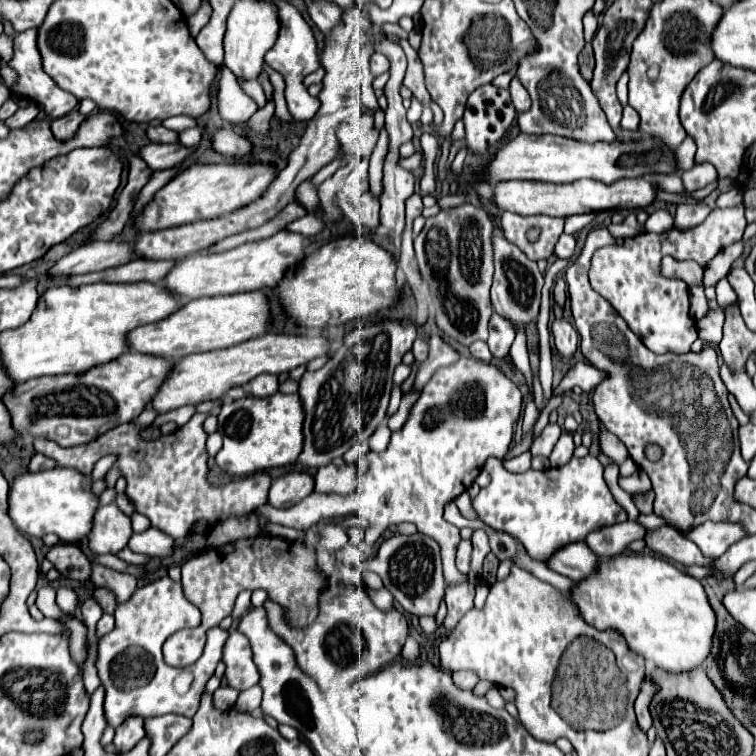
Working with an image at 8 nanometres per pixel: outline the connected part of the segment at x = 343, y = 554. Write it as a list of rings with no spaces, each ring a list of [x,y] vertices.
[[[347,545],[345,549],[337,551],[337,559],[339,559],[339,561],[343,561],[343,563],[347,563],[347,565],[355,565],[355,563],[365,561],[365,555],[363,555],[363,551],[361,551],[359,547]]]

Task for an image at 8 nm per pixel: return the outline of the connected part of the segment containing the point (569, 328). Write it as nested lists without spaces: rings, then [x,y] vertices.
[[[561,319],[561,321],[553,321],[553,337],[555,337],[555,347],[559,351],[559,355],[563,359],[573,359],[577,349],[579,349],[579,343],[577,343],[577,331],[573,325],[567,323],[567,319]]]

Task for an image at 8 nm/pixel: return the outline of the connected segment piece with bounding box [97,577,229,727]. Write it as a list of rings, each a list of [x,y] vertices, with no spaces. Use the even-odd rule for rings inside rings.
[[[161,577],[153,583],[147,583],[145,587],[139,587],[127,603],[115,609],[115,629],[99,637],[99,657],[97,657],[99,677],[105,687],[103,711],[111,727],[119,727],[123,719],[127,719],[129,715],[141,715],[141,717],[157,717],[165,713],[179,713],[185,717],[195,715],[205,683],[215,673],[215,667],[223,657],[223,643],[227,641],[229,631],[223,631],[221,627],[207,629],[207,643],[203,655],[187,669],[167,665],[163,661],[161,647],[167,641],[167,637],[173,635],[175,631],[185,627],[197,627],[199,623],[201,623],[199,609],[185,599],[181,583],[175,583],[169,577]],[[183,671],[191,673],[193,681],[185,693],[177,693],[173,689],[173,681]]]

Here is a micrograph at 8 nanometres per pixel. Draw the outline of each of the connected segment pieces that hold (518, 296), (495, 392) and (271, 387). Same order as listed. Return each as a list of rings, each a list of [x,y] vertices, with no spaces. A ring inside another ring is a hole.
[[[493,233],[493,287],[491,287],[491,303],[495,311],[515,323],[529,323],[539,315],[539,299],[543,287],[543,275],[537,269],[537,263],[527,259],[527,255],[513,243],[509,243],[501,233]]]
[[[461,357],[457,363],[441,367],[433,373],[429,383],[421,389],[419,399],[413,403],[407,425],[391,433],[391,441],[385,451],[369,451],[365,455],[369,469],[359,477],[359,485],[351,495],[317,493],[299,501],[289,509],[275,509],[269,503],[255,509],[257,517],[265,517],[267,523],[279,523],[293,529],[309,529],[315,523],[329,521],[333,517],[359,515],[369,521],[365,542],[374,545],[389,525],[409,521],[417,525],[417,531],[435,539],[441,547],[443,573],[447,583],[467,581],[455,569],[455,551],[460,542],[459,529],[443,519],[443,507],[457,495],[467,491],[489,457],[503,459],[513,439],[513,425],[519,419],[521,393],[513,381],[509,381],[497,367],[477,361],[473,357]],[[465,387],[465,411],[457,409],[459,391]]]
[[[259,375],[259,379],[251,379],[251,383],[245,383],[243,387],[233,387],[231,391],[227,391],[229,399],[239,399],[243,395],[251,395],[251,397],[269,397],[277,391],[279,383],[275,375]]]

